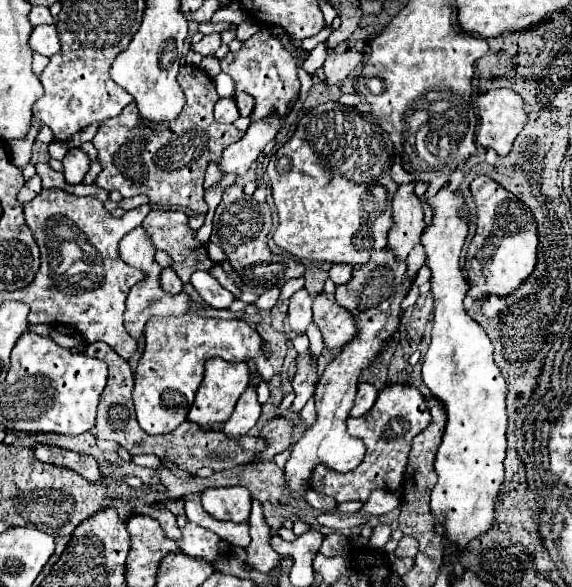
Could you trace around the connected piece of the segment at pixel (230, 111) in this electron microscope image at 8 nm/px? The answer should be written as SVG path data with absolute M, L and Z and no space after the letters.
M232 97L218 99L218 103L216 103L216 107L214 107L214 117L216 117L220 123L234 123L234 121L240 117L234 99L232 99Z

